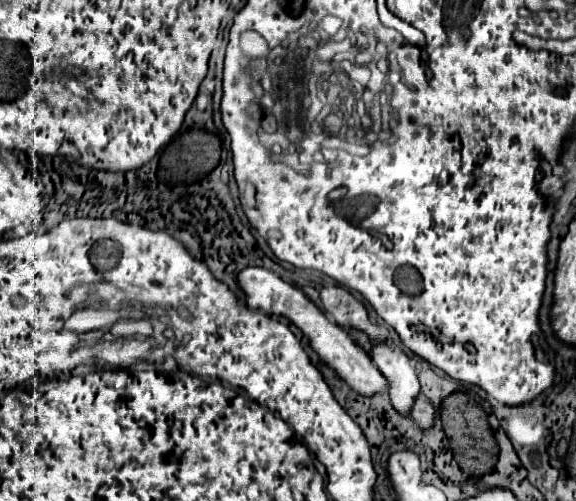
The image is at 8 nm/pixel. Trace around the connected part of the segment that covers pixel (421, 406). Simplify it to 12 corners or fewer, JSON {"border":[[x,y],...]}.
{"border":[[423,394],[413,398],[407,416],[421,432],[435,426],[437,408]]}

